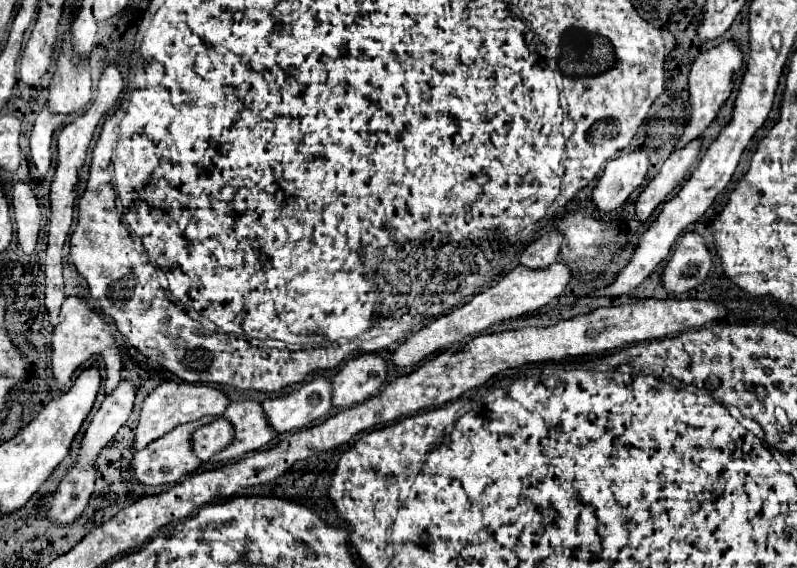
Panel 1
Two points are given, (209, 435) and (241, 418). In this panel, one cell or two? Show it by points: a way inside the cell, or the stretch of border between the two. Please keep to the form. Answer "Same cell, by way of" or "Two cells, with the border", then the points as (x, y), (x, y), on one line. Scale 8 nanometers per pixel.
Two cells, with the border (209, 464), (215, 455), (224, 451), (231, 445), (232, 440), (235, 440), (232, 423), (222, 417)

